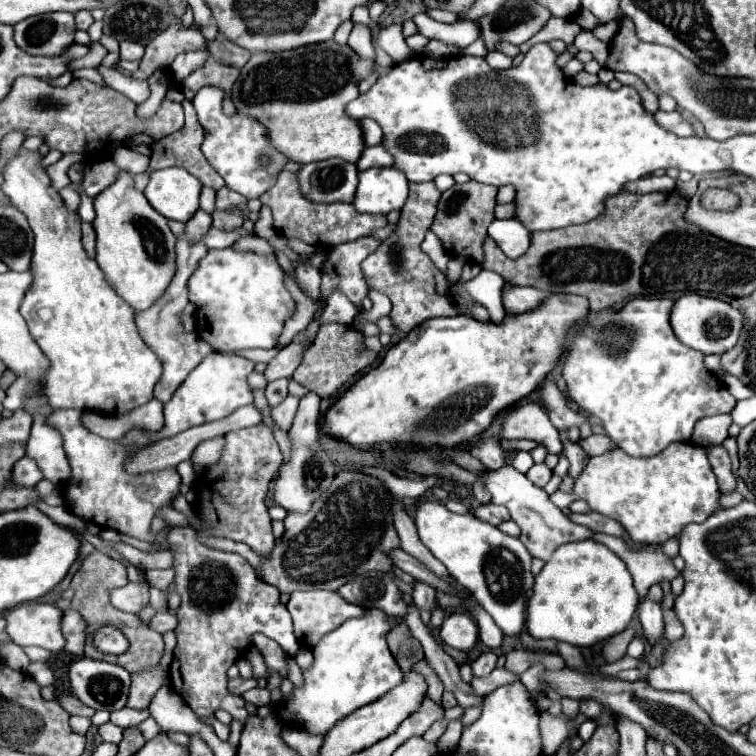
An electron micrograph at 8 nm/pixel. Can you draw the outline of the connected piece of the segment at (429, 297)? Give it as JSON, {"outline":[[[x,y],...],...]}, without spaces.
{"outline":[[[410,183],[410,195],[402,209],[396,231],[380,245],[380,251],[372,253],[362,263],[362,273],[368,287],[382,291],[392,301],[390,319],[394,327],[404,333],[410,333],[414,327],[432,317],[452,317],[466,313],[452,303],[446,277],[420,249],[420,243],[424,241],[424,235],[436,215],[440,195],[442,193],[436,189],[434,183]]]}

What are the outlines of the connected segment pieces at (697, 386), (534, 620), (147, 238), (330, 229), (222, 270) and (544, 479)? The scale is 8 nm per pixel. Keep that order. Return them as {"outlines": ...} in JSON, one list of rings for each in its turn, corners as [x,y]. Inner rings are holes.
{"outlines":[[[[665,294],[652,295],[652,297],[636,297],[632,301],[626,303],[626,307],[622,307],[620,311],[612,311],[612,309],[606,309],[604,313],[594,313],[590,315],[590,319],[578,327],[578,331],[574,331],[570,337],[568,337],[568,345],[566,345],[566,353],[564,353],[564,379],[566,379],[566,385],[568,385],[568,391],[570,391],[570,397],[574,399],[576,405],[580,405],[584,411],[588,411],[590,415],[594,417],[600,417],[602,419],[602,425],[606,429],[606,433],[618,443],[618,447],[622,451],[626,451],[628,455],[632,457],[652,457],[660,451],[664,451],[670,443],[686,443],[690,441],[692,437],[692,431],[694,431],[694,423],[700,421],[702,417],[708,417],[708,415],[718,415],[718,413],[730,413],[736,405],[736,399],[730,395],[730,391],[726,391],[724,383],[714,379],[712,373],[704,367],[704,355],[700,351],[694,351],[686,345],[682,345],[672,327],[670,327],[670,309],[672,309],[674,301],[667,297]]],[[[584,539],[560,545],[534,577],[532,597],[526,605],[526,629],[536,639],[556,639],[576,647],[592,647],[624,631],[636,605],[638,595],[626,563],[602,543]]],[[[126,171],[94,199],[94,209],[94,229],[98,235],[96,261],[106,281],[134,311],[150,309],[156,299],[164,295],[176,273],[176,237],[170,231],[166,217],[152,209],[144,193],[134,189],[132,175]]],[[[282,171],[276,185],[260,197],[262,205],[268,205],[274,215],[274,229],[286,237],[286,239],[300,239],[310,245],[320,245],[320,247],[334,247],[340,243],[356,241],[358,237],[372,235],[372,231],[386,227],[388,219],[386,215],[370,215],[370,213],[360,213],[354,209],[352,203],[312,203],[308,201],[302,191],[296,173]]],[[[210,249],[200,261],[196,273],[190,277],[190,303],[198,307],[200,337],[208,341],[216,351],[238,349],[272,349],[284,329],[286,319],[294,313],[294,299],[284,285],[284,271],[274,257],[262,257],[256,253],[240,253],[234,249]]],[[[540,463],[540,465],[534,465],[534,467],[526,473],[526,477],[528,477],[534,485],[544,487],[544,485],[550,481],[550,477],[552,477],[552,469],[548,469],[544,463]]]]}

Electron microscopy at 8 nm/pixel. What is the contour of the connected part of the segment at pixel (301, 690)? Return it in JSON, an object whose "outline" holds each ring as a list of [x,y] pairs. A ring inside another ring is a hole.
{"outline":[[[368,609],[364,617],[350,619],[328,633],[316,645],[314,665],[304,671],[304,685],[292,691],[290,701],[278,709],[278,717],[304,727],[308,733],[324,735],[336,721],[388,693],[388,689],[404,679],[386,645],[386,635],[394,625],[396,621],[388,619],[382,609]]]}

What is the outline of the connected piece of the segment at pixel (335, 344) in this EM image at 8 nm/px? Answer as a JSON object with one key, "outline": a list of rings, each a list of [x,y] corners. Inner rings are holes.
{"outline":[[[338,323],[322,325],[318,329],[316,341],[310,345],[310,349],[306,349],[306,353],[302,357],[302,363],[298,365],[298,369],[292,377],[294,377],[294,381],[308,387],[310,391],[320,395],[322,399],[330,399],[342,387],[346,387],[356,373],[360,373],[364,367],[368,367],[376,361],[376,355],[372,351],[368,351],[366,347],[360,353],[362,347],[364,347],[364,337],[354,327],[338,325]]]}

